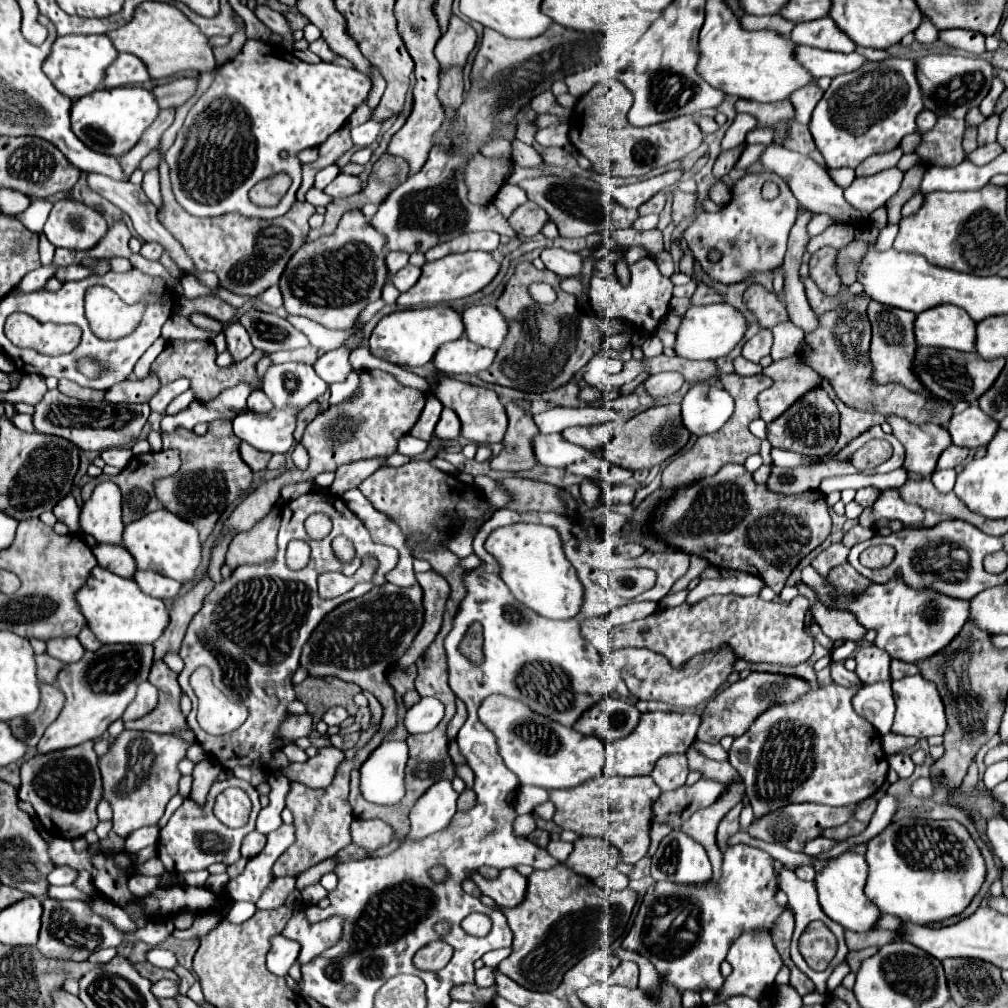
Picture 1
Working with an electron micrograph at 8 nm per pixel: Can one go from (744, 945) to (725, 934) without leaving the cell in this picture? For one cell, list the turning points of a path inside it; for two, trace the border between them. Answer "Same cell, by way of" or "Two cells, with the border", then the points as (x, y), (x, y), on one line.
Two cells, with the border (725, 960), (729, 948), (731, 947), (731, 944), (744, 931), (752, 931), (752, 929), (760, 927), (766, 929), (766, 931), (770, 931)

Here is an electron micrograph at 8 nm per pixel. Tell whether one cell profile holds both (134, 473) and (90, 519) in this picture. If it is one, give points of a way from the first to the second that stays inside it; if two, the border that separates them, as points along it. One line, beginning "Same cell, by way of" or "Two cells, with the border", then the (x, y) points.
Two cells, with the border (84, 501), (91, 497), (93, 490), (101, 482), (114, 482), (120, 488), (120, 495), (122, 495), (122, 517), (126, 525)

